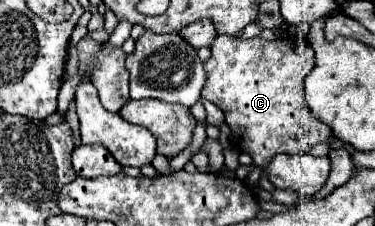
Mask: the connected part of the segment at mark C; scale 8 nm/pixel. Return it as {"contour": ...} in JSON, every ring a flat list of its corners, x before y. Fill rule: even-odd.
{"contour":[[216,36,212,56,204,64,206,86,202,88,202,98,222,108,234,144,250,154,258,168,266,168,276,154,304,154,330,138,330,128,322,126,306,106,304,78,312,68,314,50,300,40,270,42]]}

